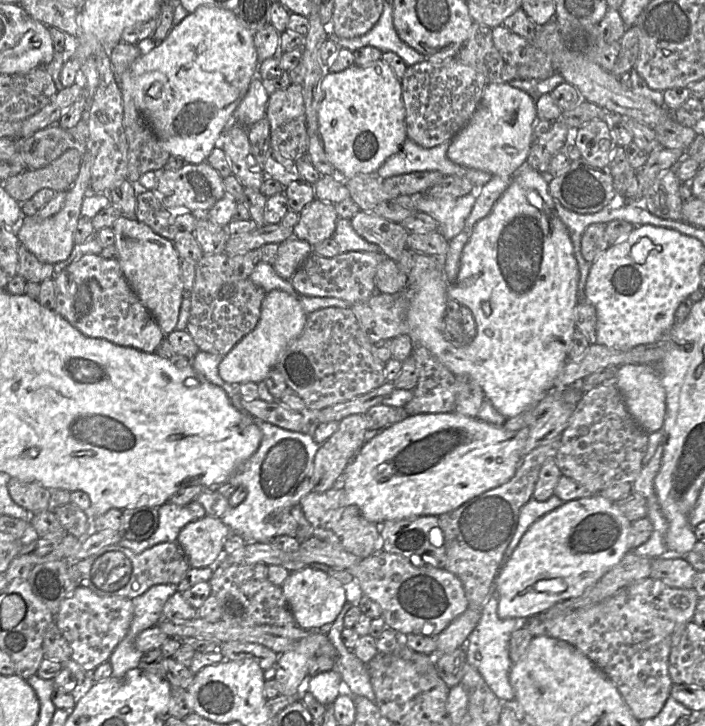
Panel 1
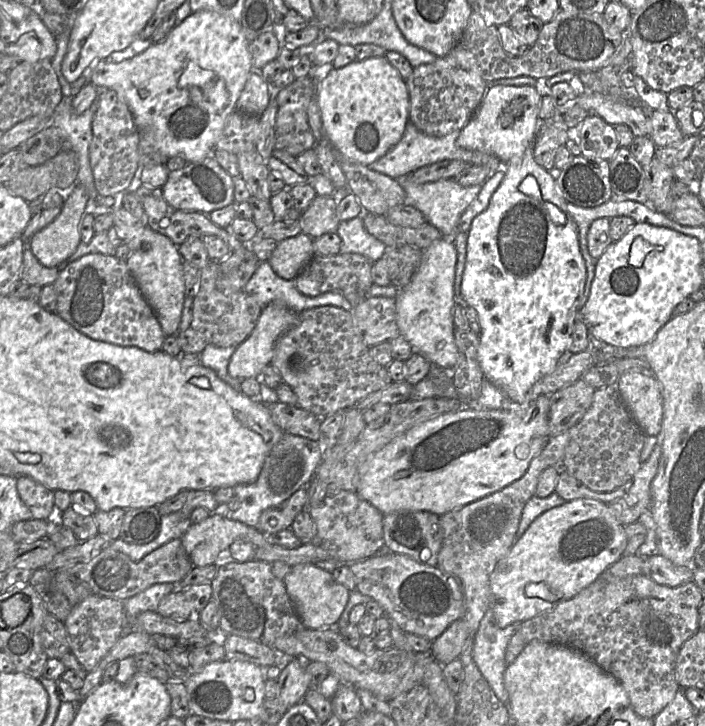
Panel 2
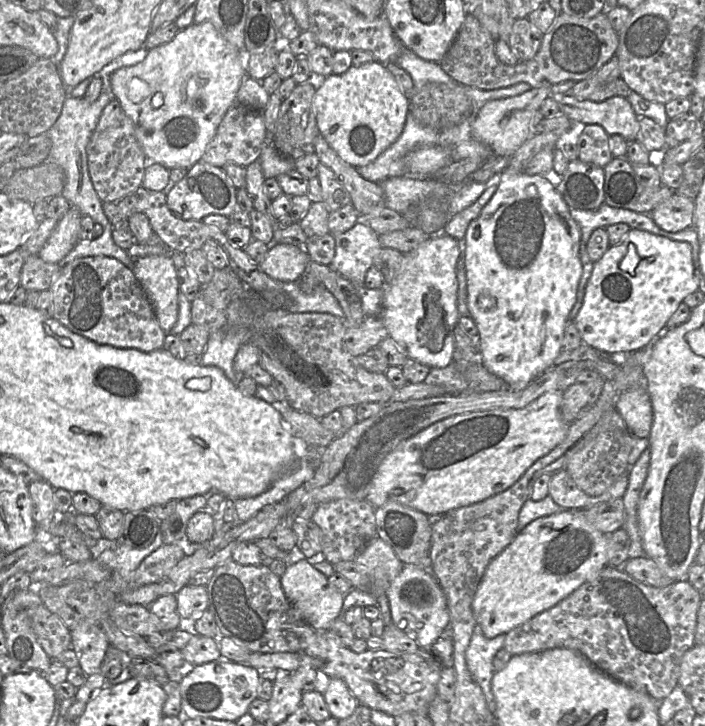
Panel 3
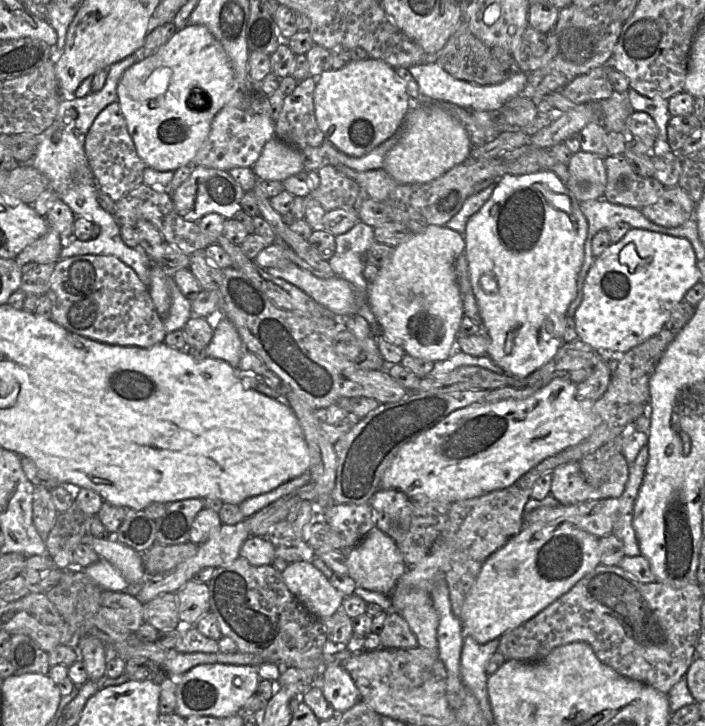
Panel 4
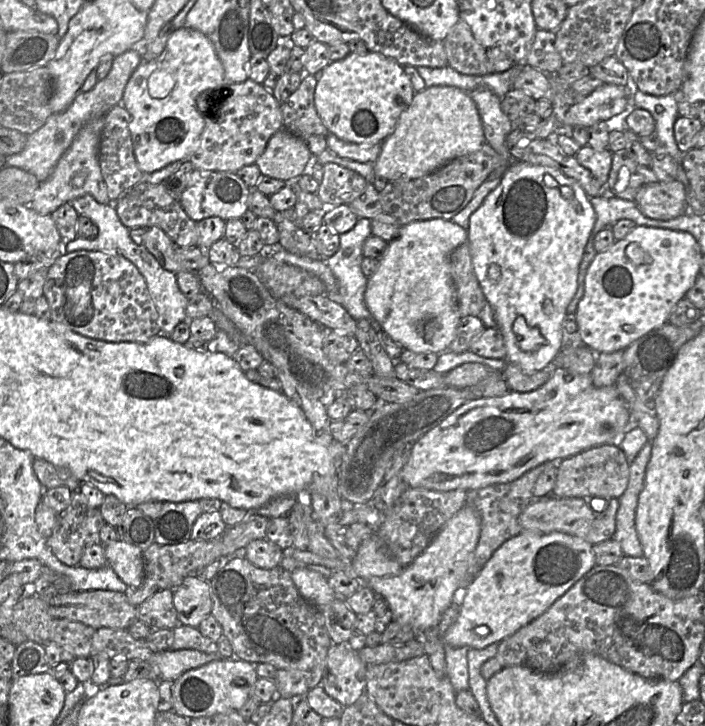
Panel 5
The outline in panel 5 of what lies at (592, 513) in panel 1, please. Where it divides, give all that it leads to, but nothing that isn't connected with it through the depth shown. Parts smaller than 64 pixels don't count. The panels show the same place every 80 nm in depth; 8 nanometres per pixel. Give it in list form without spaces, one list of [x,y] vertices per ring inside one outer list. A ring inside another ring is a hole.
[[[521,532],[504,542],[476,579],[460,593],[457,620],[443,634],[444,644],[484,649],[527,625],[596,565],[593,545],[563,532]]]

